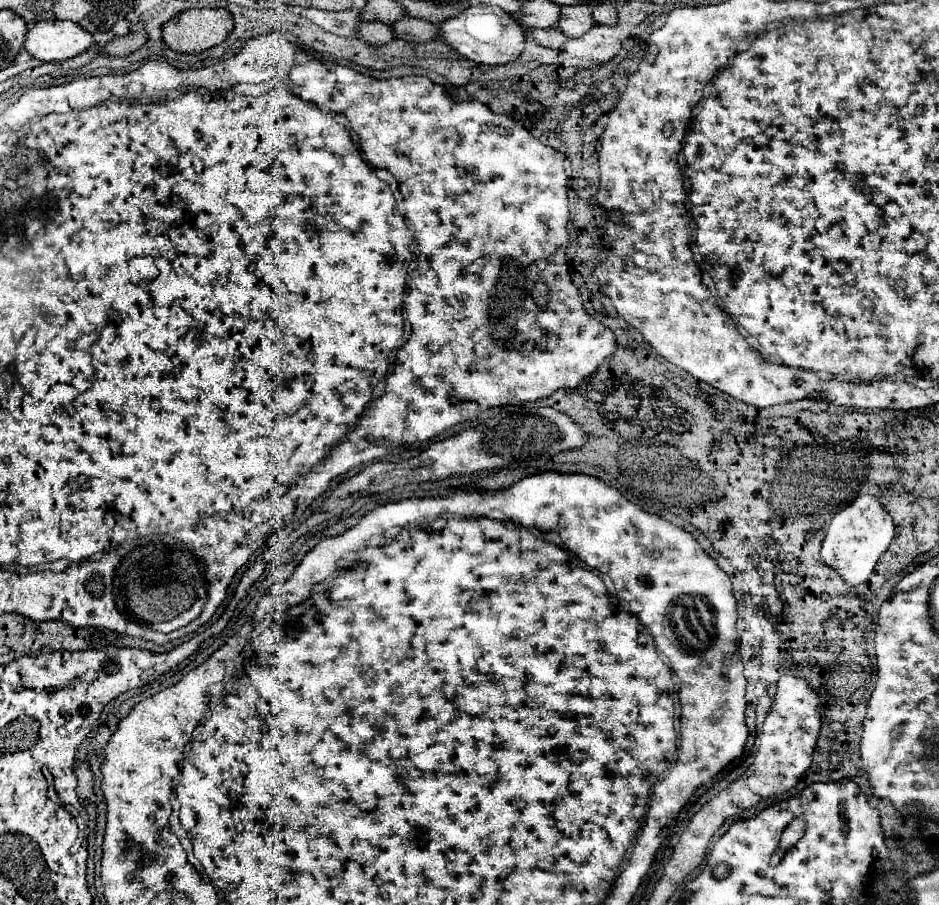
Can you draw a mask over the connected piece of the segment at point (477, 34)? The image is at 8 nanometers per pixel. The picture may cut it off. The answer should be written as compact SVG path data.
M470 6L462 10L458 16L444 20L438 26L438 36L446 44L450 44L458 54L478 64L506 64L520 56L524 50L524 28L502 8L498 6Z

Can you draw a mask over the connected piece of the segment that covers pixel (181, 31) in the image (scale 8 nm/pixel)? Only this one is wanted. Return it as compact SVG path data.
M224 8L184 10L162 26L162 36L172 50L194 54L224 42L232 28L232 16Z

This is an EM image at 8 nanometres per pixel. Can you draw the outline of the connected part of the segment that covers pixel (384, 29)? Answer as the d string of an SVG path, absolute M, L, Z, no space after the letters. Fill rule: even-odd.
M362 22L358 26L358 38L362 38L364 42L370 42L370 44L386 44L390 40L394 40L394 34L392 34L392 28L388 24L382 24L382 22Z

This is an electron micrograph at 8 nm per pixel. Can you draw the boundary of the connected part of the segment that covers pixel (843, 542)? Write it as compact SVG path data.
M858 496L852 504L842 508L830 522L826 538L822 542L820 558L824 564L834 568L846 584L860 586L872 574L880 556L888 550L894 540L894 522L892 516L884 510L882 502L876 496Z

